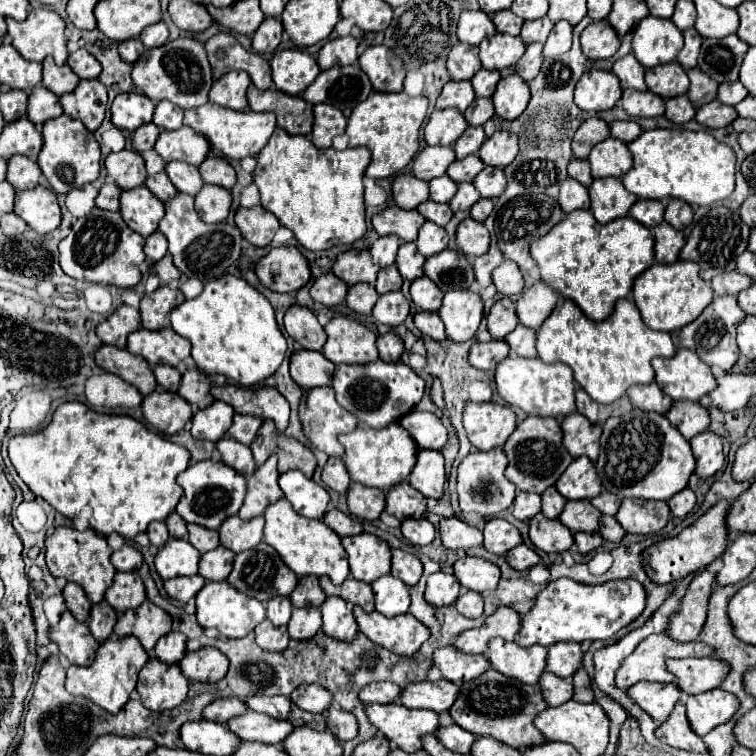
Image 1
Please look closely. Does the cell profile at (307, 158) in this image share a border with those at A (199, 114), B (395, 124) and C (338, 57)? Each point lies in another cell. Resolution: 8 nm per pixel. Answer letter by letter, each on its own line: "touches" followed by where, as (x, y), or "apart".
A: touches (266, 142)
B: touches (369, 155)
C: apart

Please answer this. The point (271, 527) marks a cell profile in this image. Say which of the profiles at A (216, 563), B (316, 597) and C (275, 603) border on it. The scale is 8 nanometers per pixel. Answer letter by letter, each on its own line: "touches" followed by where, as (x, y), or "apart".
A: apart
B: touches (309, 574)
C: apart

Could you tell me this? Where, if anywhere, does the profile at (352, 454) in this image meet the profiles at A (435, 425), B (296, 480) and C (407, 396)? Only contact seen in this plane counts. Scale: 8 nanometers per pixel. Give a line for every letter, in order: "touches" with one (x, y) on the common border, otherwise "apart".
A: touches (408, 434)
B: apart
C: touches (377, 428)

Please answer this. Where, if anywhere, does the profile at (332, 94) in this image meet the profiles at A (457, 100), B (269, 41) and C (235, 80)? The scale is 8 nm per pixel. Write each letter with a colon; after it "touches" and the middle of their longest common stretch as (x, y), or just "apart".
A: apart
B: apart
C: apart

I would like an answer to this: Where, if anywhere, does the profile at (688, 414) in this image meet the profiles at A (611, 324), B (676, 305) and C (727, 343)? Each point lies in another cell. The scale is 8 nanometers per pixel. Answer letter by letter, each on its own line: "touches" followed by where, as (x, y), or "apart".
A: apart
B: apart
C: apart

